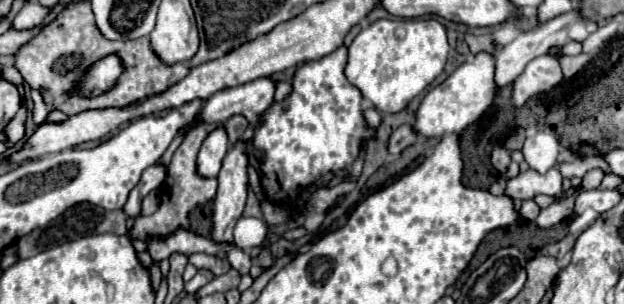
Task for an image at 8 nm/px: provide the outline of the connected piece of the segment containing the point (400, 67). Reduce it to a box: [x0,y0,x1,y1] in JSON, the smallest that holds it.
[346,19,448,113]

